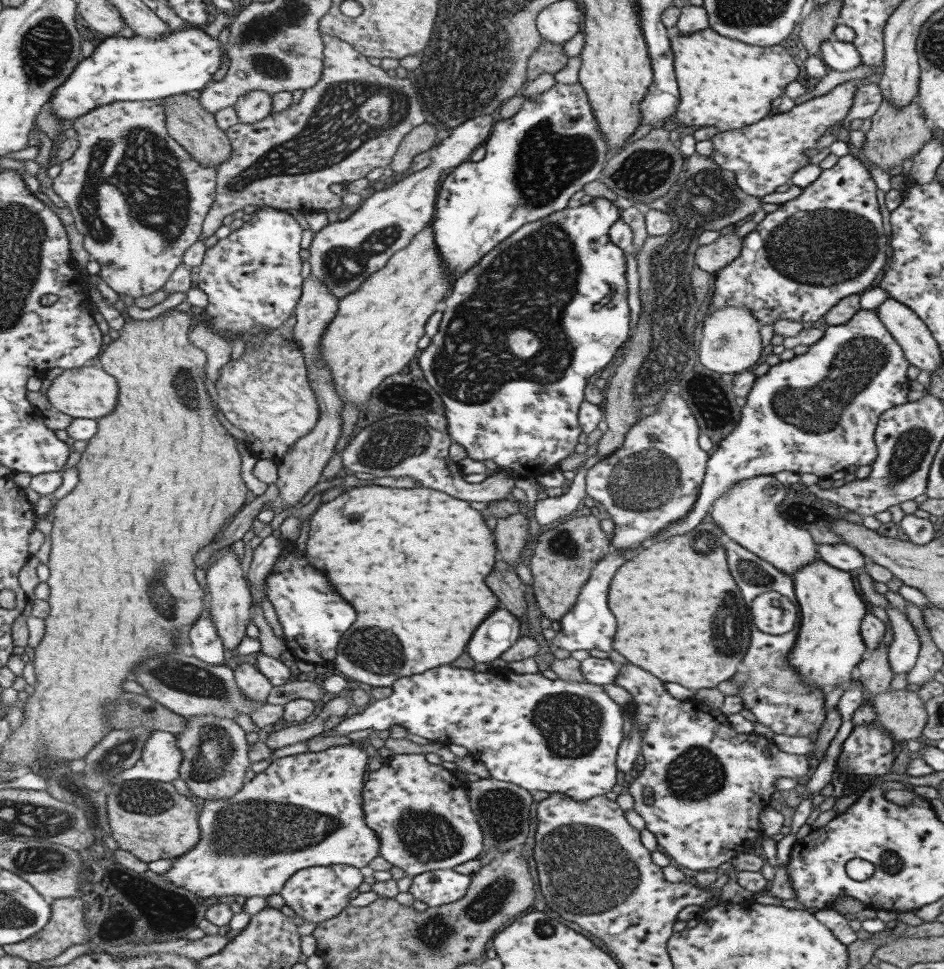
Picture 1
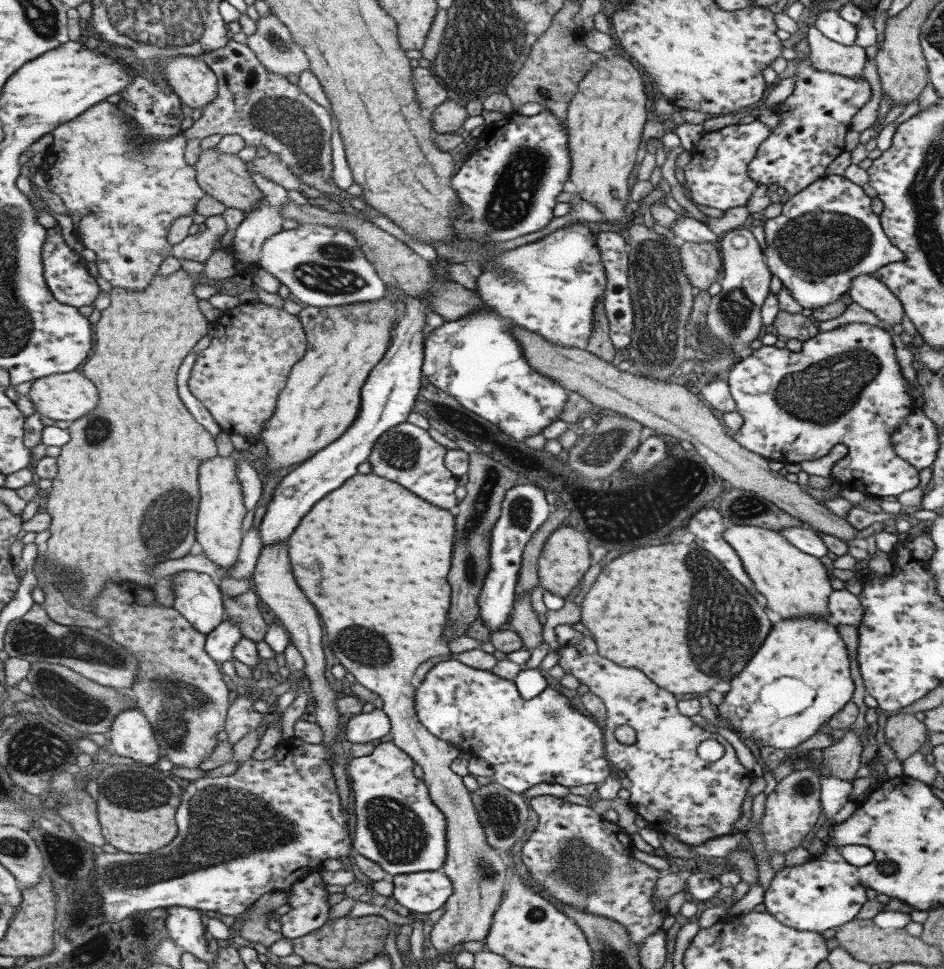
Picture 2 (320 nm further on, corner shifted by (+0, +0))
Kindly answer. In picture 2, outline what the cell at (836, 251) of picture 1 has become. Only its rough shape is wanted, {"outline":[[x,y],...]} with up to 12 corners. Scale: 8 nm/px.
{"outline":[[827,175],[762,223],[802,308],[904,254],[857,182]]}

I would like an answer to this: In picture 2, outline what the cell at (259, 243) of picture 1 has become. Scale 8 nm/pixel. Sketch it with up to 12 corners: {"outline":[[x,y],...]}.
{"outline":[[259,174],[261,201],[235,229],[235,275],[259,268],[260,248],[283,230],[286,190]]}

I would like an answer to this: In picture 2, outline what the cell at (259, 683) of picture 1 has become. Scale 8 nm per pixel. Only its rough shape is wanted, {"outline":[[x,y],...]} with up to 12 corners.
{"outline":[[253,697],[227,711],[225,739],[234,745],[263,721]]}

